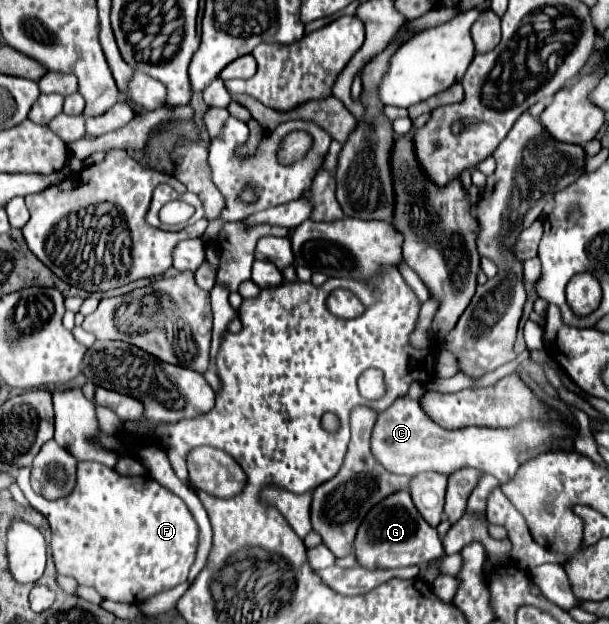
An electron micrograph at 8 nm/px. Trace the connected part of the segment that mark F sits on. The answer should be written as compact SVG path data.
M78 463L76 489L66 499L58 501L48 501L30 487L28 469L18 469L16 483L30 505L50 523L52 555L60 575L68 575L82 585L96 587L104 599L126 603L140 603L146 597L172 589L188 579L188 571L198 549L198 525L186 503L152 477L122 477L102 463Z

